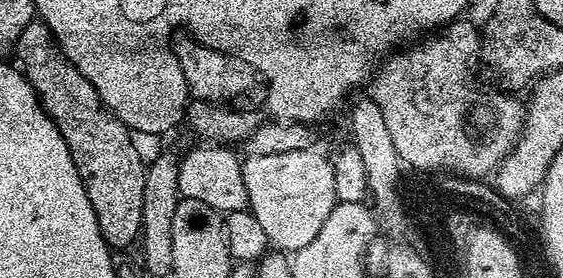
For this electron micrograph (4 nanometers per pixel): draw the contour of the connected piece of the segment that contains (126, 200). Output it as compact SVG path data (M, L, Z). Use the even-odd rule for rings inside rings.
M42 19L31 20L29 26L21 30L18 56L23 75L39 96L44 112L49 114L57 130L61 130L61 138L65 138L65 146L69 146L69 154L73 154L73 166L77 166L77 174L81 174L89 202L93 202L93 214L97 214L97 226L101 226L108 248L130 249L130 244L134 240L136 243L143 231L142 195L148 170L138 146L131 141L131 129L104 104L89 78L73 66Z

